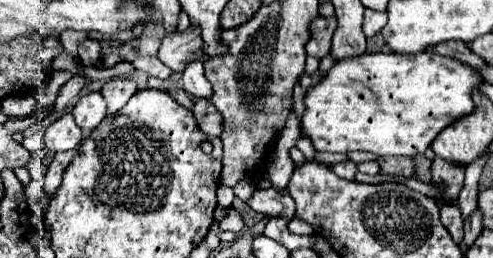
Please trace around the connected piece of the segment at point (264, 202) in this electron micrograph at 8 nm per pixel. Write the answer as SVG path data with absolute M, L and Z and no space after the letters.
M273 188L269 190L255 190L253 198L249 200L249 206L255 210L255 212L261 212L265 216L281 216L281 218L287 218L287 220L293 220L297 218L295 214L295 202L293 198L289 196L289 192L275 192Z

